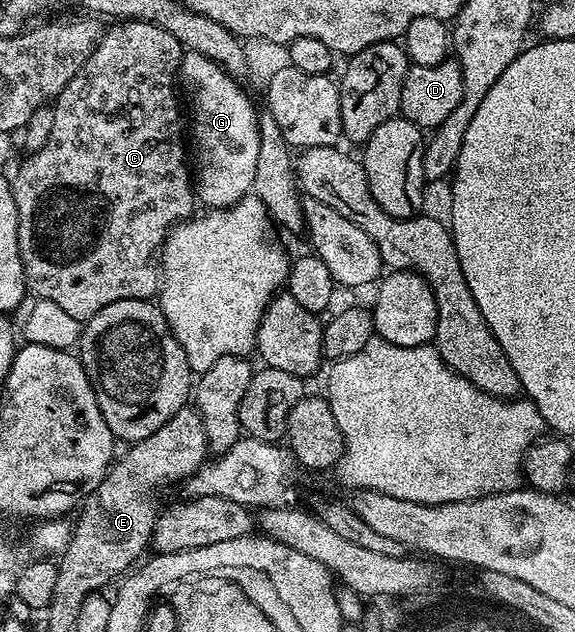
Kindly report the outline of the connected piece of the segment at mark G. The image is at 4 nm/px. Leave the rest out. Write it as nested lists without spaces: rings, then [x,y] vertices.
[[[183,53],[182,65],[180,67],[180,78],[186,81],[186,98],[190,101],[190,118],[188,114],[188,130],[194,133],[194,150],[198,153],[198,170],[196,166],[196,198],[199,203],[203,202],[203,207],[213,208],[215,210],[224,210],[228,206],[234,206],[241,198],[247,197],[253,191],[254,177],[256,176],[256,156],[260,153],[260,136],[258,135],[258,115],[259,111],[254,110],[254,102],[237,86],[235,75],[227,74],[221,66],[215,66],[204,56],[199,54]]]

